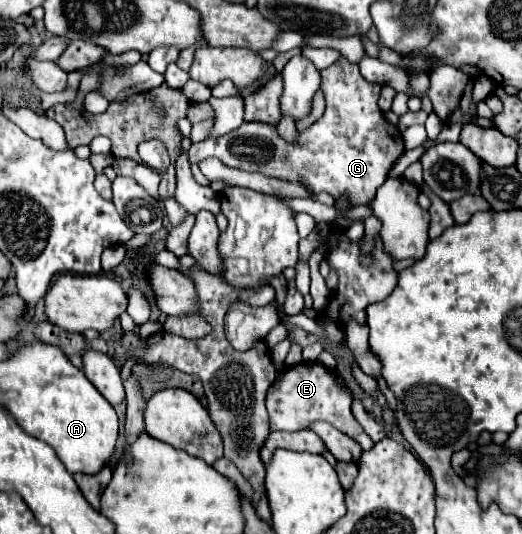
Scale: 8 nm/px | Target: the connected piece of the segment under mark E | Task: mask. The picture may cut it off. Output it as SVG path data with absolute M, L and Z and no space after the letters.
M303 361L295 367L287 367L281 381L275 383L267 393L267 411L271 431L299 431L307 429L313 421L327 421L341 433L353 437L361 449L371 449L375 445L351 413L351 391L335 379L333 371L325 369L317 361Z

